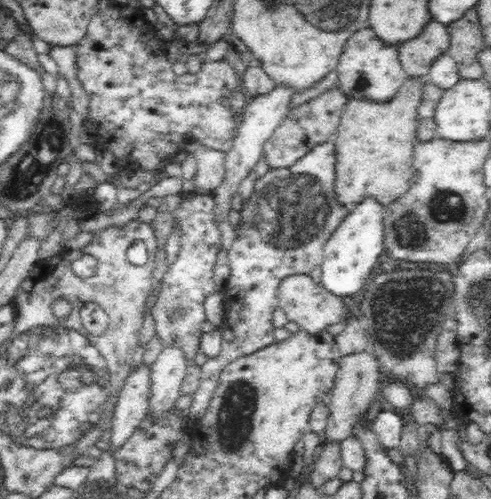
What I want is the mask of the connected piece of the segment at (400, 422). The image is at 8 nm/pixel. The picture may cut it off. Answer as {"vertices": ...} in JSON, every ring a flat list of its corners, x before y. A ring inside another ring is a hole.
{"vertices":[[386,407,375,417,370,431,383,449,393,449,400,444,404,431,404,421,405,416,402,413]]}

